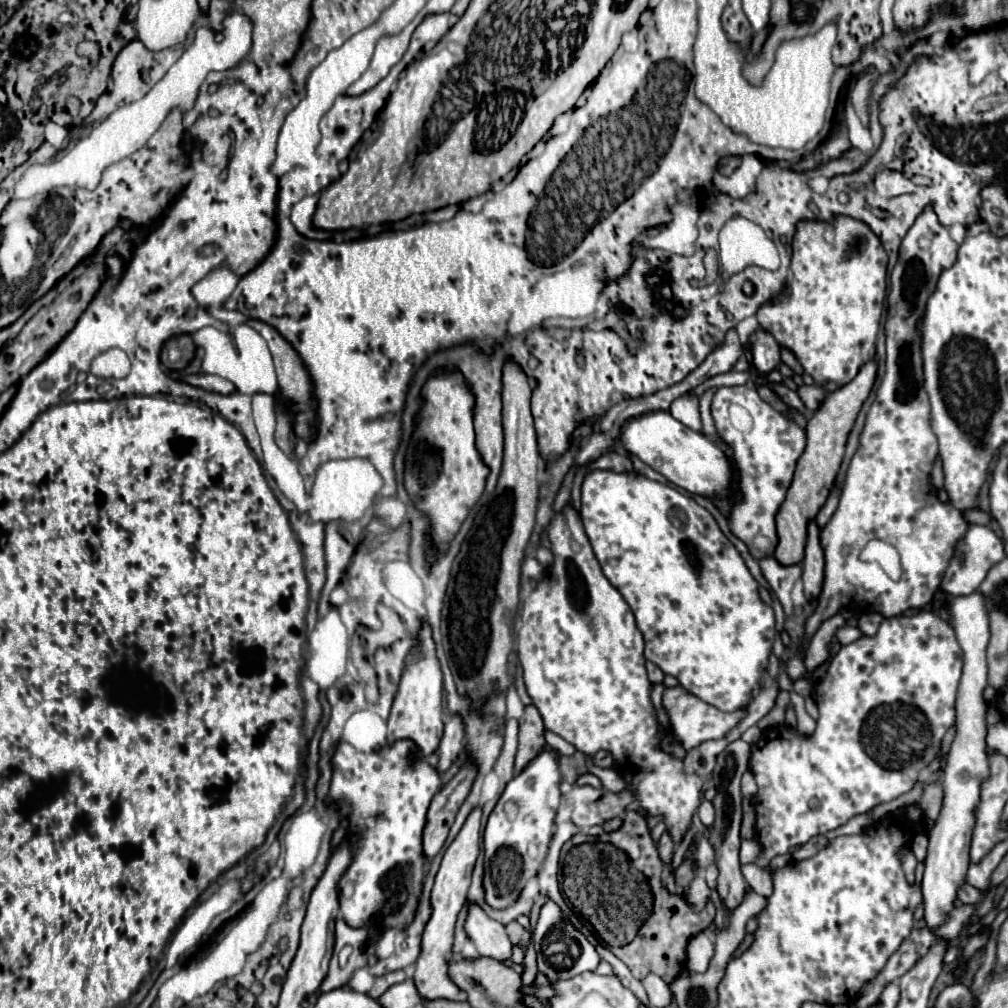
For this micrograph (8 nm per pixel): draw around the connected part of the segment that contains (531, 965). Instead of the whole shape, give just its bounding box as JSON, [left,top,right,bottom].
[521,938,537,985]

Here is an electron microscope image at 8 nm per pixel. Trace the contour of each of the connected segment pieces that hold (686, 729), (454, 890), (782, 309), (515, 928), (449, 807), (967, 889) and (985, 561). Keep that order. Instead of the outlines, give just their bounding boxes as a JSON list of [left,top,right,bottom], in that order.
[[664,686,746,750],[414,808,482,1002],[756,216,888,386],[506,922,530,944],[422,762,476,860],[958,884,982,908],[940,524,1006,598]]

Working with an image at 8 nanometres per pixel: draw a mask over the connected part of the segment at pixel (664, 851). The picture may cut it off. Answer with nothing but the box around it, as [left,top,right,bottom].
[657,832,675,864]

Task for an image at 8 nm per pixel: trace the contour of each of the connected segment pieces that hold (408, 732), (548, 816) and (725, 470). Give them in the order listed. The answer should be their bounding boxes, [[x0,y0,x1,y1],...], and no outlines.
[[388,624,442,758],[484,750,560,910],[620,412,736,498]]

